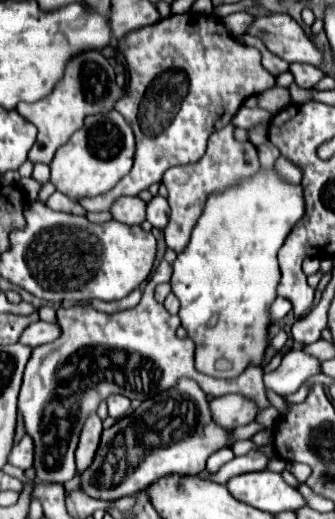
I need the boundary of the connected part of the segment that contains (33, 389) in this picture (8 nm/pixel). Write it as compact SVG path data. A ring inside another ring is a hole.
M162 260L150 276L140 304L132 310L104 314L88 304L74 304L72 308L58 310L56 318L62 328L60 338L32 350L32 360L24 372L18 408L24 416L26 432L36 444L34 468L40 480L64 484L74 478L74 452L82 426L110 394L122 394L130 400L148 400L162 390L172 388L178 378L186 376L196 380L210 398L242 394L254 398L260 410L268 408L270 402L264 392L262 368L250 366L238 378L230 380L216 380L194 368L194 342L190 338L176 338L180 318L168 314L166 308L154 300L154 288L162 282L170 282L170 276L172 266Z

